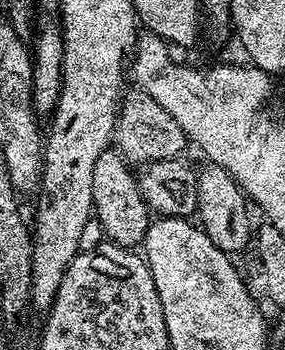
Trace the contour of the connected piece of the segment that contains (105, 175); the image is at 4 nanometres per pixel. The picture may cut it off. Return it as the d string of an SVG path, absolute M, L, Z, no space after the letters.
M108 150L96 158L96 167L92 169L92 198L94 199L93 215L96 224L102 227L107 241L119 244L122 248L137 249L145 241L152 223L150 207L140 194L137 175L125 156L117 150Z

